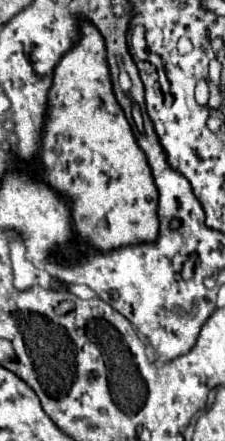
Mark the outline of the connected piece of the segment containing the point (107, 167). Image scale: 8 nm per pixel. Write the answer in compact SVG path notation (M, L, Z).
M81 23L81 41L55 67L55 81L51 87L51 109L47 109L47 129L43 129L43 145L39 149L39 163L43 165L43 181L63 197L71 197L75 235L83 237L89 247L99 251L119 249L123 245L155 241L159 231L157 199L151 169L145 153L139 149L131 125L113 95L111 71L107 63L105 41L91 23Z

